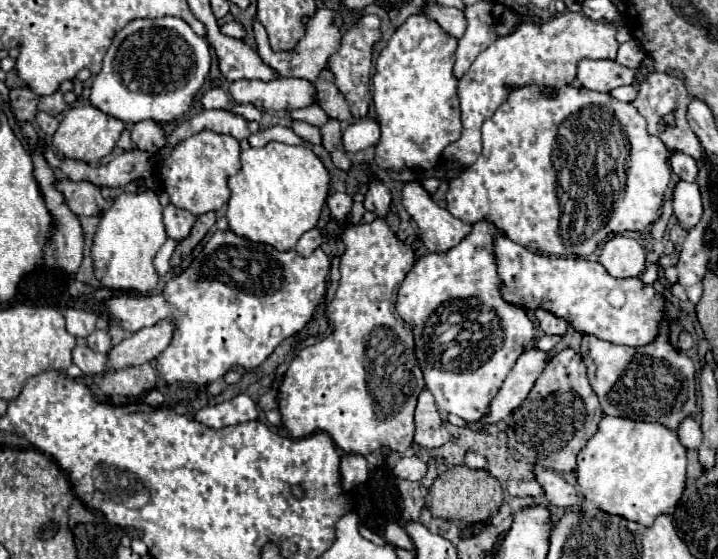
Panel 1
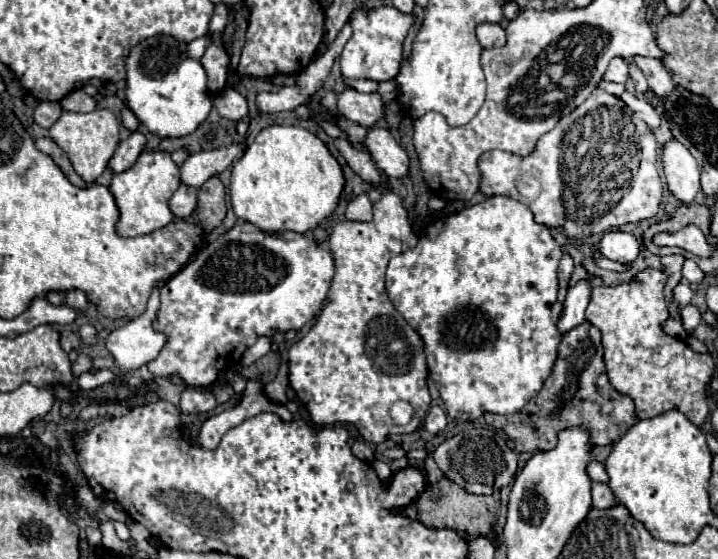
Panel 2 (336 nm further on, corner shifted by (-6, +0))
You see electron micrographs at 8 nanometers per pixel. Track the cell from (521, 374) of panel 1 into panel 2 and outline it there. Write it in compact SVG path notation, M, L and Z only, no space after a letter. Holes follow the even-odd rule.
M579 280L569 288L567 300L563 304L563 312L559 318L559 330L569 332L585 320L585 308L591 298L591 280Z

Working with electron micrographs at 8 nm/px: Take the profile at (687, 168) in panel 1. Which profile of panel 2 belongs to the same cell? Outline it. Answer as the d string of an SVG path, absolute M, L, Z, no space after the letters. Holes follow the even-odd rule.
M625 90L621 94L621 100L631 108L631 112L635 112L637 118L641 118L643 122L647 122L649 128L657 128L661 124L661 116L655 112L655 108L651 104L647 104L645 100L639 100L633 92Z

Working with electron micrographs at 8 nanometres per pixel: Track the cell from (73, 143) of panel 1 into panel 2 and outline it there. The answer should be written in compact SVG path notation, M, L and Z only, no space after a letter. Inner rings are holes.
M93 110L87 114L63 112L61 118L49 128L49 134L51 140L69 156L75 172L87 184L93 184L97 176L101 176L107 168L107 162L119 144L119 120L109 110Z

